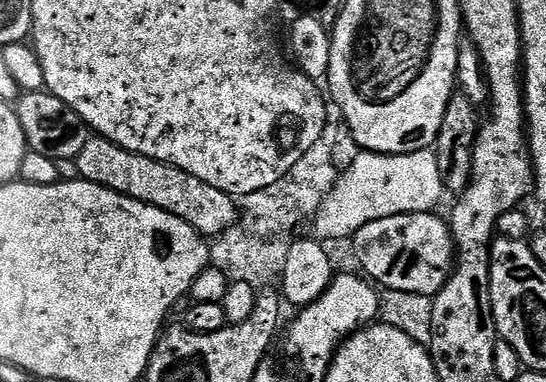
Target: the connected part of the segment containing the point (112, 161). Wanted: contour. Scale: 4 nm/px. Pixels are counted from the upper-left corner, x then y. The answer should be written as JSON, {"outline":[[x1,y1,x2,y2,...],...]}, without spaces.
{"outline":[[99,136,89,137,86,148,74,159,74,167,81,179,110,188,126,197,154,205,163,212,172,213,190,224,203,236,224,234,238,222,238,206,233,195,222,192,194,176,182,172,182,168,154,160,150,156,135,154,115,146,110,140]]}

